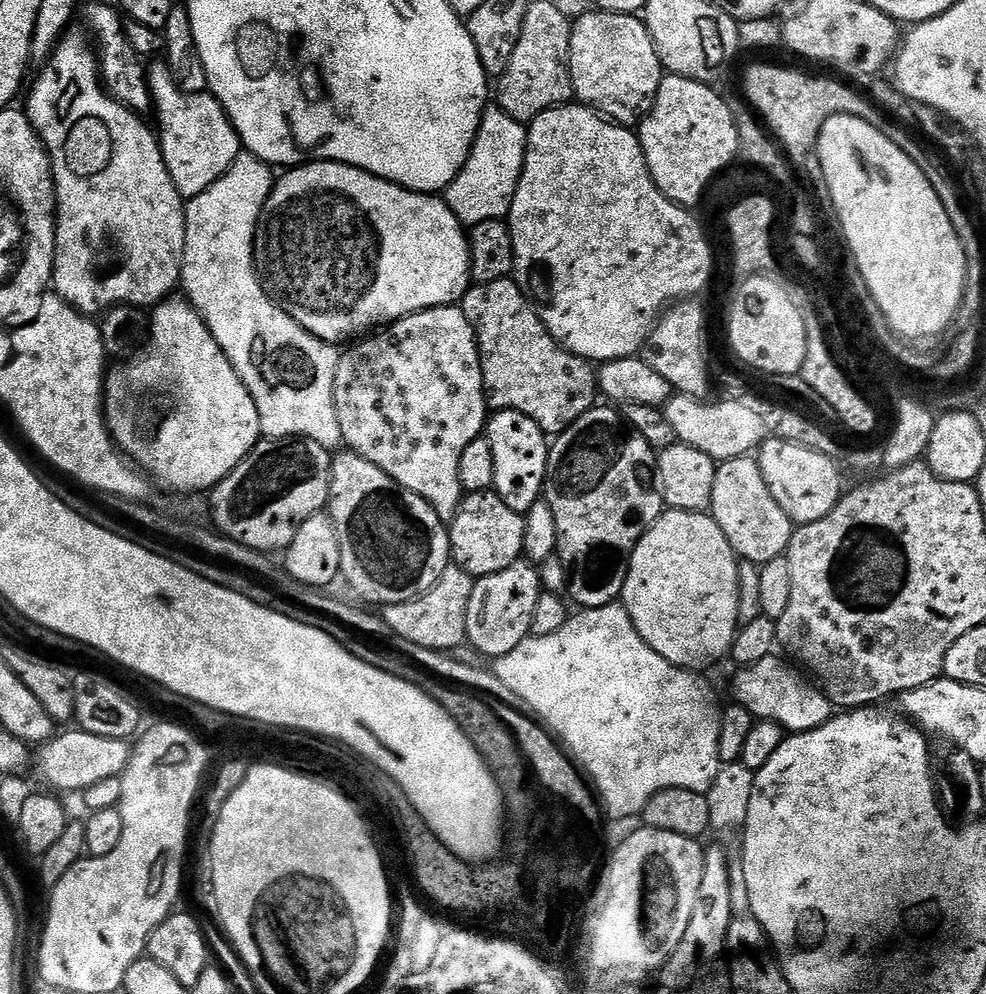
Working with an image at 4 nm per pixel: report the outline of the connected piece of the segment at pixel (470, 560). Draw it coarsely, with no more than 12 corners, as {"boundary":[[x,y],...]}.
{"boundary":[[470,492],[448,524],[451,563],[473,578],[523,557],[523,515]]}

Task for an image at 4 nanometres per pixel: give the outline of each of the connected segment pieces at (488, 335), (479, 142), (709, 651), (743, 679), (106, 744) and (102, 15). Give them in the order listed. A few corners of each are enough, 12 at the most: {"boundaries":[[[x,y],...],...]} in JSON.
{"boundaries":[[[509,278],[473,283],[489,409],[561,436],[598,400]],[[485,108],[470,158],[446,189],[471,226],[507,217],[528,129]],[[666,510],[622,603],[666,662],[704,670],[738,631],[736,551]],[[779,655],[741,667],[735,703],[795,734],[834,714]],[[74,728],[39,747],[38,772],[55,791],[120,776],[125,740]],[[83,9],[108,95],[137,114],[154,105],[125,17]]]}

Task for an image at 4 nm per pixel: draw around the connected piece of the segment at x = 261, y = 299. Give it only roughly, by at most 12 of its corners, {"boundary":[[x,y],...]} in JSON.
{"boundary":[[241,151],[184,205],[182,292],[265,437],[341,447],[340,352],[272,299],[273,169]]}

